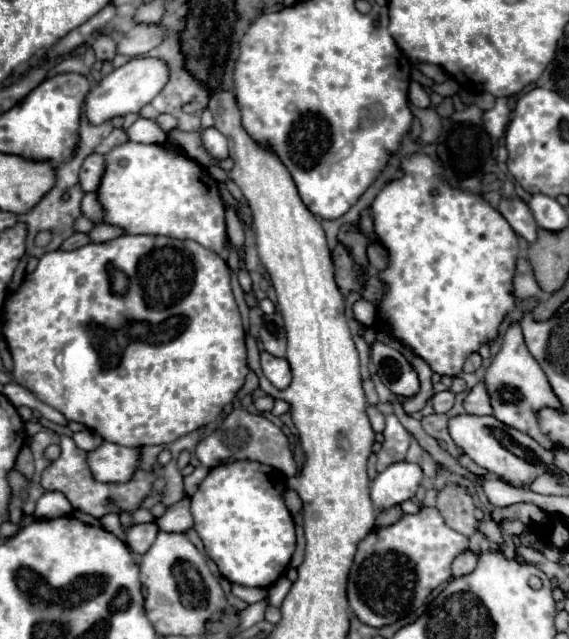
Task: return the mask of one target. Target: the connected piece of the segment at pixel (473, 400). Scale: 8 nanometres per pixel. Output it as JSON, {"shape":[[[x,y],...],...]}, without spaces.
{"shape":[[[482,382],[468,392],[464,400],[464,408],[468,414],[492,414],[490,396],[486,394],[486,386],[482,386]]]}

